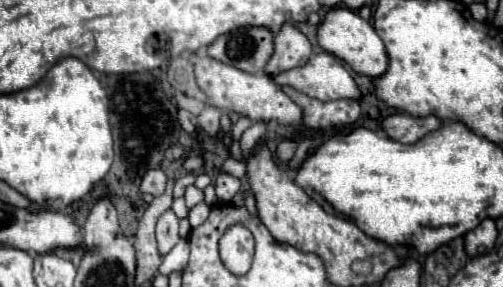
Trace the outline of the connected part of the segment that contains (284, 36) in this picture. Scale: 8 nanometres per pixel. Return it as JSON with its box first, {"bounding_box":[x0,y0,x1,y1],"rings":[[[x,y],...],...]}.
{"bounding_box":[266,24,312,76],"rings":[[[284,24],[274,36],[274,54],[266,64],[266,74],[276,76],[284,70],[304,66],[312,54],[308,38],[292,24]]]}

